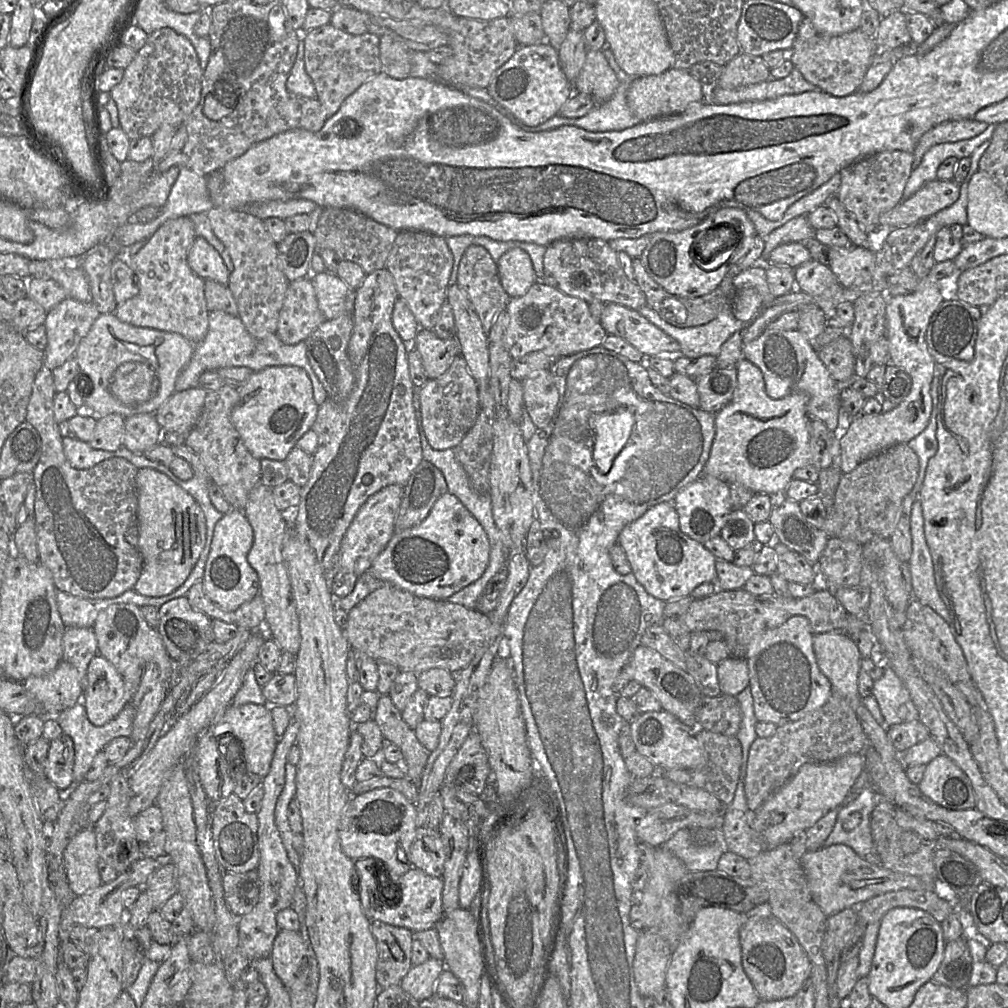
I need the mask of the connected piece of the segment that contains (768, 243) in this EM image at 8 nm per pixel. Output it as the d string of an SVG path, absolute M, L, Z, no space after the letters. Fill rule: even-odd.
M807 215L792 218L781 227L765 237L765 247L761 260L756 264L765 264L769 254L779 245L791 242L802 242L813 237L814 230Z

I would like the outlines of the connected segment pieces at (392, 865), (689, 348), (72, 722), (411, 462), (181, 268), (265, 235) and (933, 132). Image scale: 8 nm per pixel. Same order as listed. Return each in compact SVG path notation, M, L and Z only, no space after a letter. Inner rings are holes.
M383 787L351 796L341 818L339 838L343 852L352 860L372 857L393 872L404 874L413 867L410 862L410 847L417 836L417 829L415 804L411 803L401 792L390 787Z
M647 304L638 312L647 320L675 339L680 345L681 356L697 358L704 355L717 356L721 346L745 323L735 318L731 305L726 305L712 321L691 327L676 327L663 320Z
M77 702L70 708L67 708L54 717L60 725L63 733L69 736L74 744L74 767L73 778L75 782L81 782L88 771L94 757L108 744L112 739L124 736L130 737L132 732L132 722L135 715L134 707L129 703L119 714L102 726L95 726L87 717L85 707L82 702Z
M383 268L368 274L363 284L356 289L355 292L356 299L353 311L353 329L347 349L348 356L356 369L355 386L348 398L344 401L335 402L327 395L327 399L318 407L316 420L311 428L317 434L318 447L316 452L313 454L313 463L310 469L309 479L307 483L301 487L300 503L297 507L297 518L293 525L296 532L305 538L307 543L314 551L318 562L322 566L324 572L327 574L328 586L330 583L330 577L333 577L338 570L338 553L342 539L360 507L368 500L370 496L376 494L387 486L404 486L414 469L423 459L420 434L418 431L418 424L413 404L414 384L409 374L407 350L405 348L404 341L401 339L392 323L394 304L399 298L395 280L392 274L386 268Z
M178 217L166 221L131 257L130 268L138 279L139 292L136 296L117 305L115 316L133 326L175 332L194 345L203 341L208 331L204 280L189 268L188 251L196 233L189 217Z
M214 206L206 214L214 234L228 250L234 266L229 275L228 287L237 303L241 321L255 338L261 339L267 334L275 334L289 286L289 280L279 265L277 244L266 230L263 220L247 210Z
M975 120L945 121L935 125L925 132L918 141L914 150L913 169L920 164L924 154L932 146L973 138L984 132L988 125Z

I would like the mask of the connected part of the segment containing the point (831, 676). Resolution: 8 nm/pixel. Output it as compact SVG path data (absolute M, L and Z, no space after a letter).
M827 632L814 634L813 648L820 671L828 678L832 685L832 692L841 695L856 711L862 703L858 693L858 674L861 670L860 662L863 658L852 637L845 632Z

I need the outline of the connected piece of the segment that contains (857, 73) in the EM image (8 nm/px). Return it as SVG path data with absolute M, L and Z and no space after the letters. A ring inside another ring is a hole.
M857 28L837 36L817 35L810 40L797 36L791 50L791 62L808 82L824 93L844 97L859 89L867 69L874 62L878 47L873 37Z

